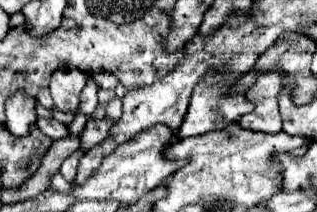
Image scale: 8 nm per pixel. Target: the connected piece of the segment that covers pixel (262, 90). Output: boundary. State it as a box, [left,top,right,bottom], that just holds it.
[239,72,283,134]

